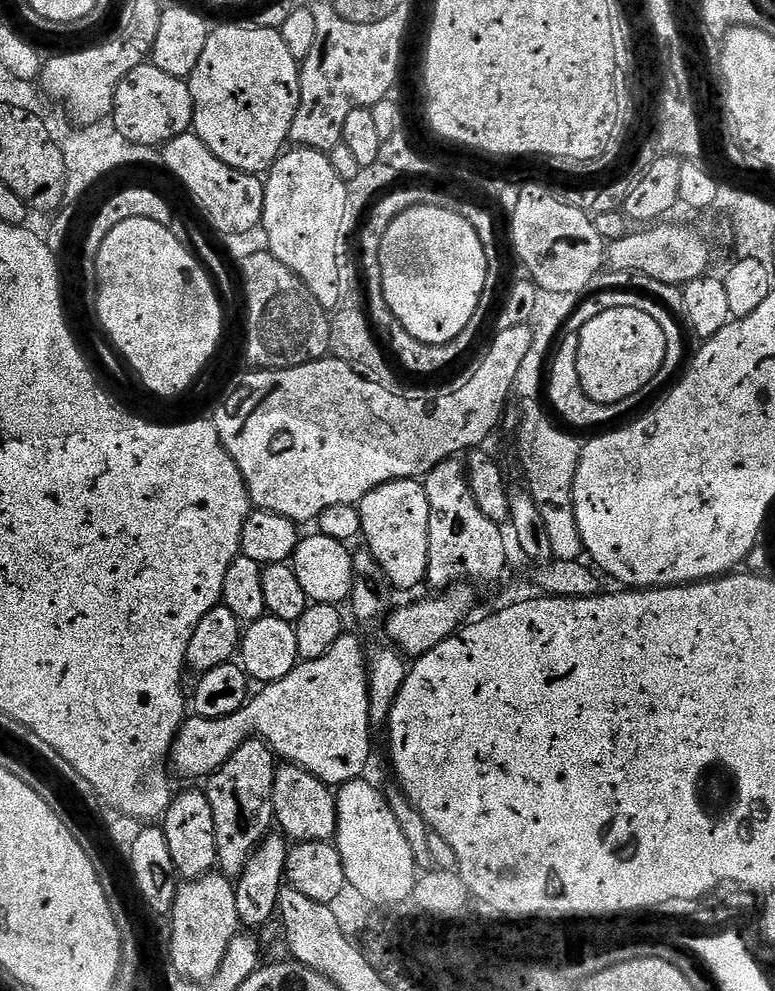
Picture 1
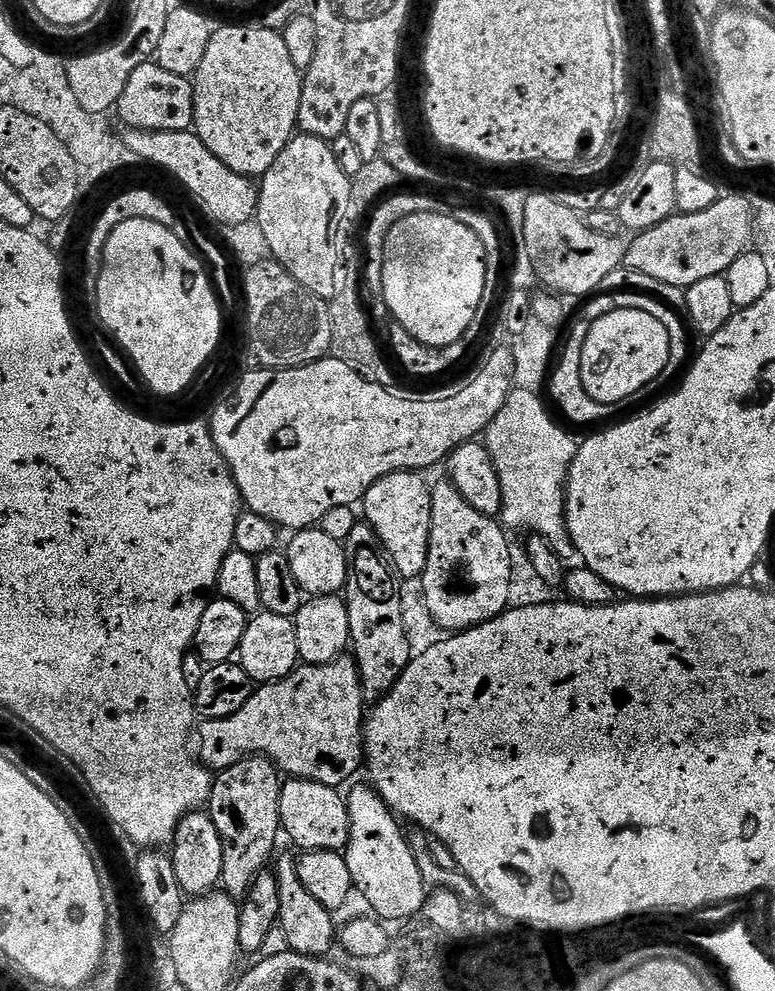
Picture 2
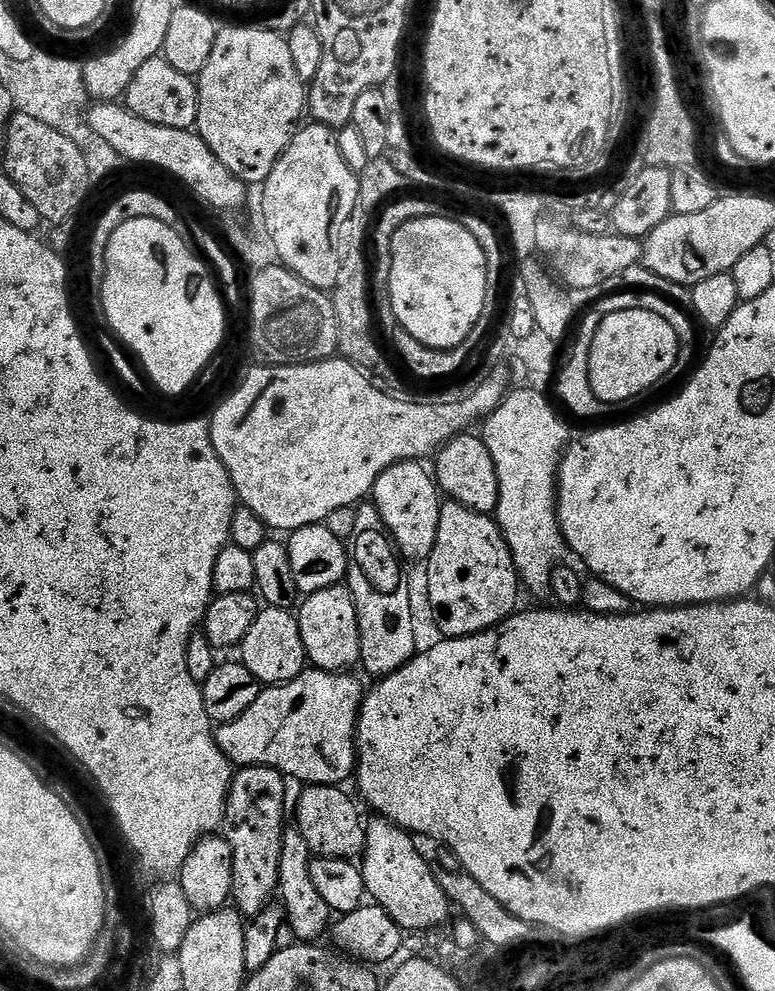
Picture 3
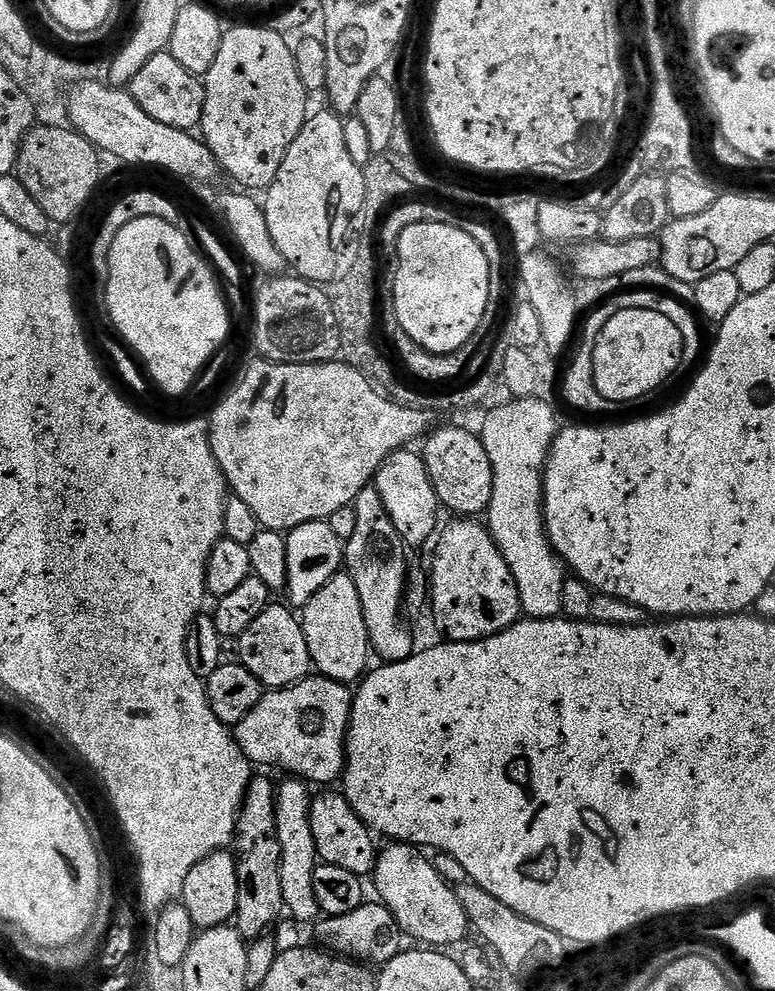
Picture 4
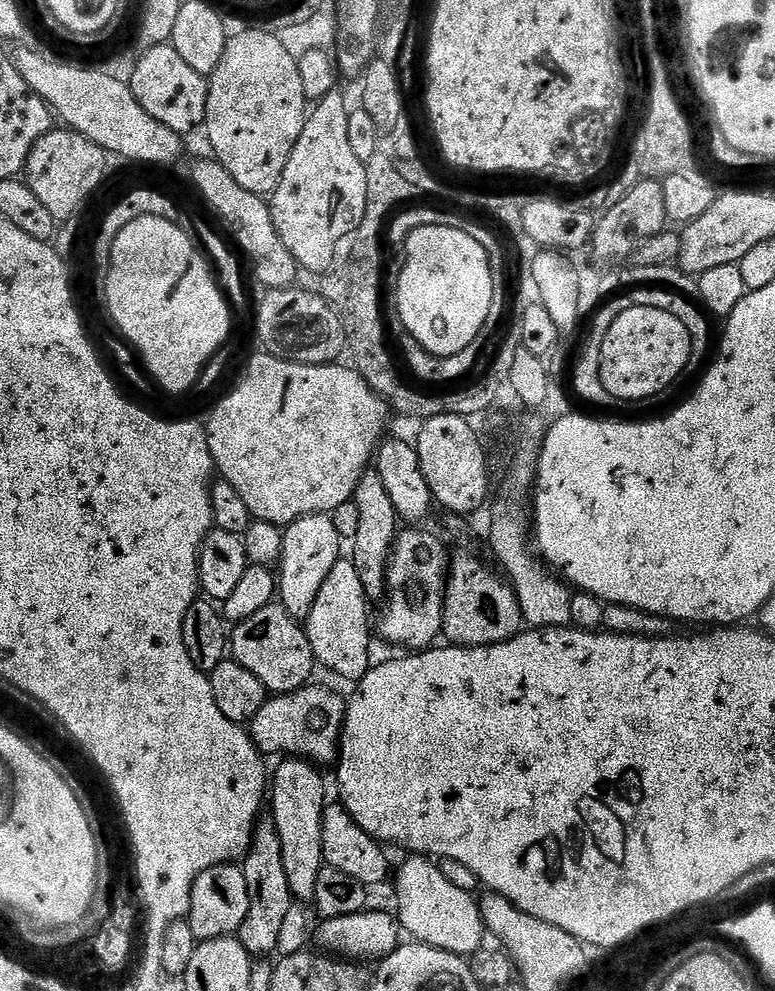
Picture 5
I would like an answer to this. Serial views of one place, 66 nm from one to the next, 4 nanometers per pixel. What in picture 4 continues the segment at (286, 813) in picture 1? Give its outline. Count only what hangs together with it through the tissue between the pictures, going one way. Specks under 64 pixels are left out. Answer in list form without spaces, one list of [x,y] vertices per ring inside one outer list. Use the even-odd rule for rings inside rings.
[[[324,790],[315,797],[310,806],[310,831],[314,833],[314,846],[317,857],[330,866],[338,866],[341,870],[350,870],[350,874],[368,878],[376,871],[378,847],[372,839],[374,833],[367,824],[358,818],[358,814],[350,806],[350,802],[339,791]]]

